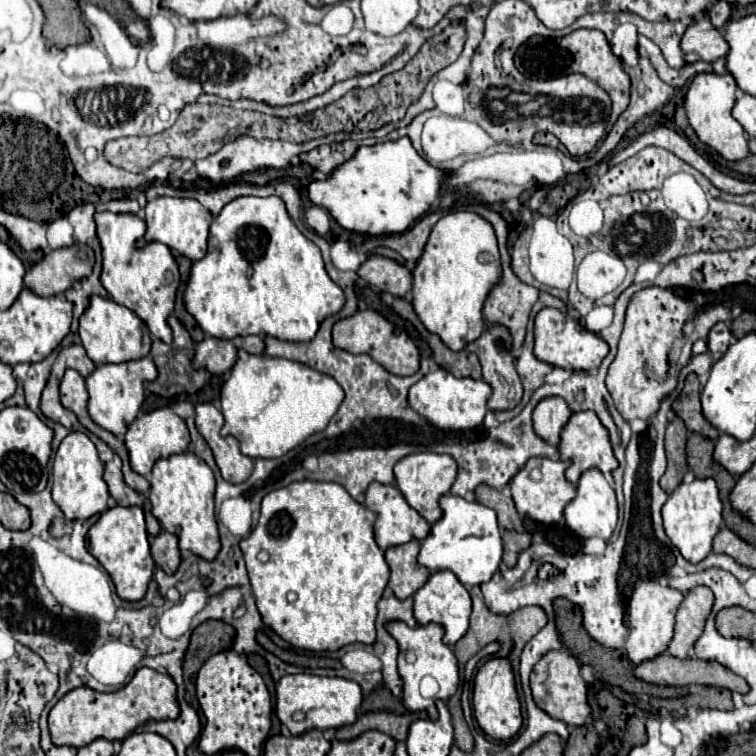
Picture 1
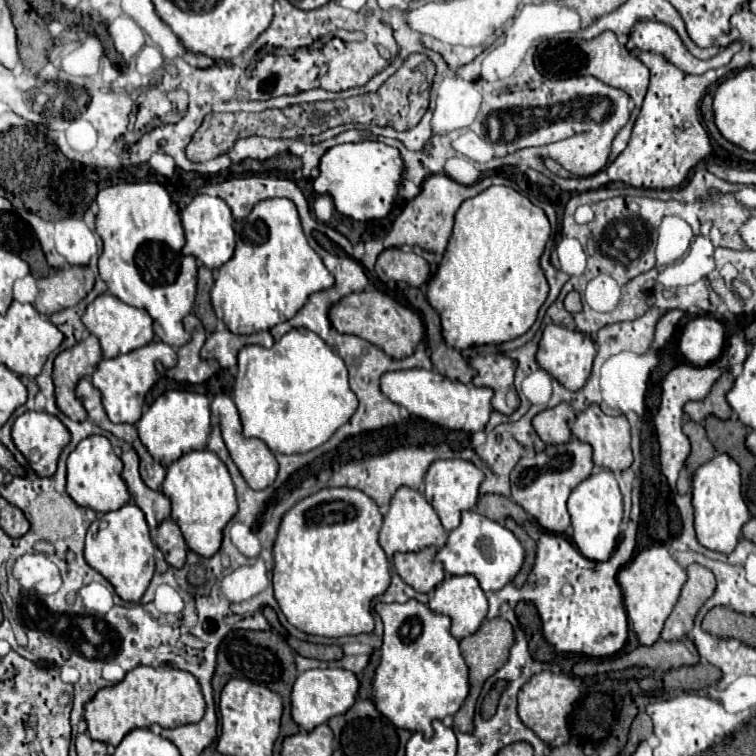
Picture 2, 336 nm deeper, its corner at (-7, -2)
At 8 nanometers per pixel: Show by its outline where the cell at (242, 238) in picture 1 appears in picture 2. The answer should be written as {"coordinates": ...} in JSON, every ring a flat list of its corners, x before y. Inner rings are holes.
{"coordinates":[[268,198,258,202,258,206,254,206,246,218,234,222,234,232,234,256,216,270,214,286,210,292,216,316,226,324,232,334,256,334,262,330,270,330,276,324,290,320,306,304,306,298,310,298,310,294,334,286,334,276,326,270,322,258,318,258,318,254,308,246,296,206,288,198]]}

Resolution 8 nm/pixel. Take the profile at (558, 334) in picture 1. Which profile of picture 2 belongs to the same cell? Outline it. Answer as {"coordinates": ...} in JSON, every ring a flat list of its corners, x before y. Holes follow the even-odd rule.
{"coordinates":[[548,324,544,328,536,360,538,366,546,370,550,376,554,376,562,386,566,386,568,390,580,390,586,384,586,378,590,378,594,356,596,356,596,344,592,342,590,336,578,330,568,330,558,324]]}

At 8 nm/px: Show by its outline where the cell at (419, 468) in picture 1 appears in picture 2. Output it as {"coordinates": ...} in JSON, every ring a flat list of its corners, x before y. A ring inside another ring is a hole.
{"coordinates":[[436,460,426,476,424,476,424,496,426,500,432,504,432,508,436,510,436,514,442,520,442,526,450,532,460,524,460,512,462,510,472,510,476,506,478,500,478,486,484,480,484,474,480,468,476,468,472,462,468,460]]}

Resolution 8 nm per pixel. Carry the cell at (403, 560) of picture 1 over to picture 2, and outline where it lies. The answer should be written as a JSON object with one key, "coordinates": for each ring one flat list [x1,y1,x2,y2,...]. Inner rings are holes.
{"coordinates":[[424,548,420,552,394,554,394,570,396,574,412,586,416,592,430,592,444,580,444,570,434,562,436,548]]}

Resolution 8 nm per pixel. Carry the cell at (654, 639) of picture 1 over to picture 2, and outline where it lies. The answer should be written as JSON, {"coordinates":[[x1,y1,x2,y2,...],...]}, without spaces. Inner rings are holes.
{"coordinates":[[656,544,652,548,642,550,628,566,624,566,618,574,618,584,622,588,622,598,626,606,628,620,644,646,652,646,662,632,666,618,670,616,680,590,686,582,686,570,672,558,666,544]]}

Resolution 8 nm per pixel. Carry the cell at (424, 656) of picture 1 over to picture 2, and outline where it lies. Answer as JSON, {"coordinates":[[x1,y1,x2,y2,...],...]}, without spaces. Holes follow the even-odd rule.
{"coordinates":[[408,600,404,604,378,602,374,610,384,622,382,660,374,676,374,704,394,726,432,736,432,720,444,720,448,714,456,714,468,696,468,666,458,648,458,640,450,634,450,618,434,614,418,600]]}

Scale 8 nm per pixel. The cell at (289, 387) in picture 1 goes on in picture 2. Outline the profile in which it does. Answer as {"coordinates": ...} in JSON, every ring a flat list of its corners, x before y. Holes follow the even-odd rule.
{"coordinates":[[294,328,272,348,244,346,238,354,234,404,240,412,244,434,260,438,272,452,300,454,324,444,358,408,350,390,342,358,314,332]]}

